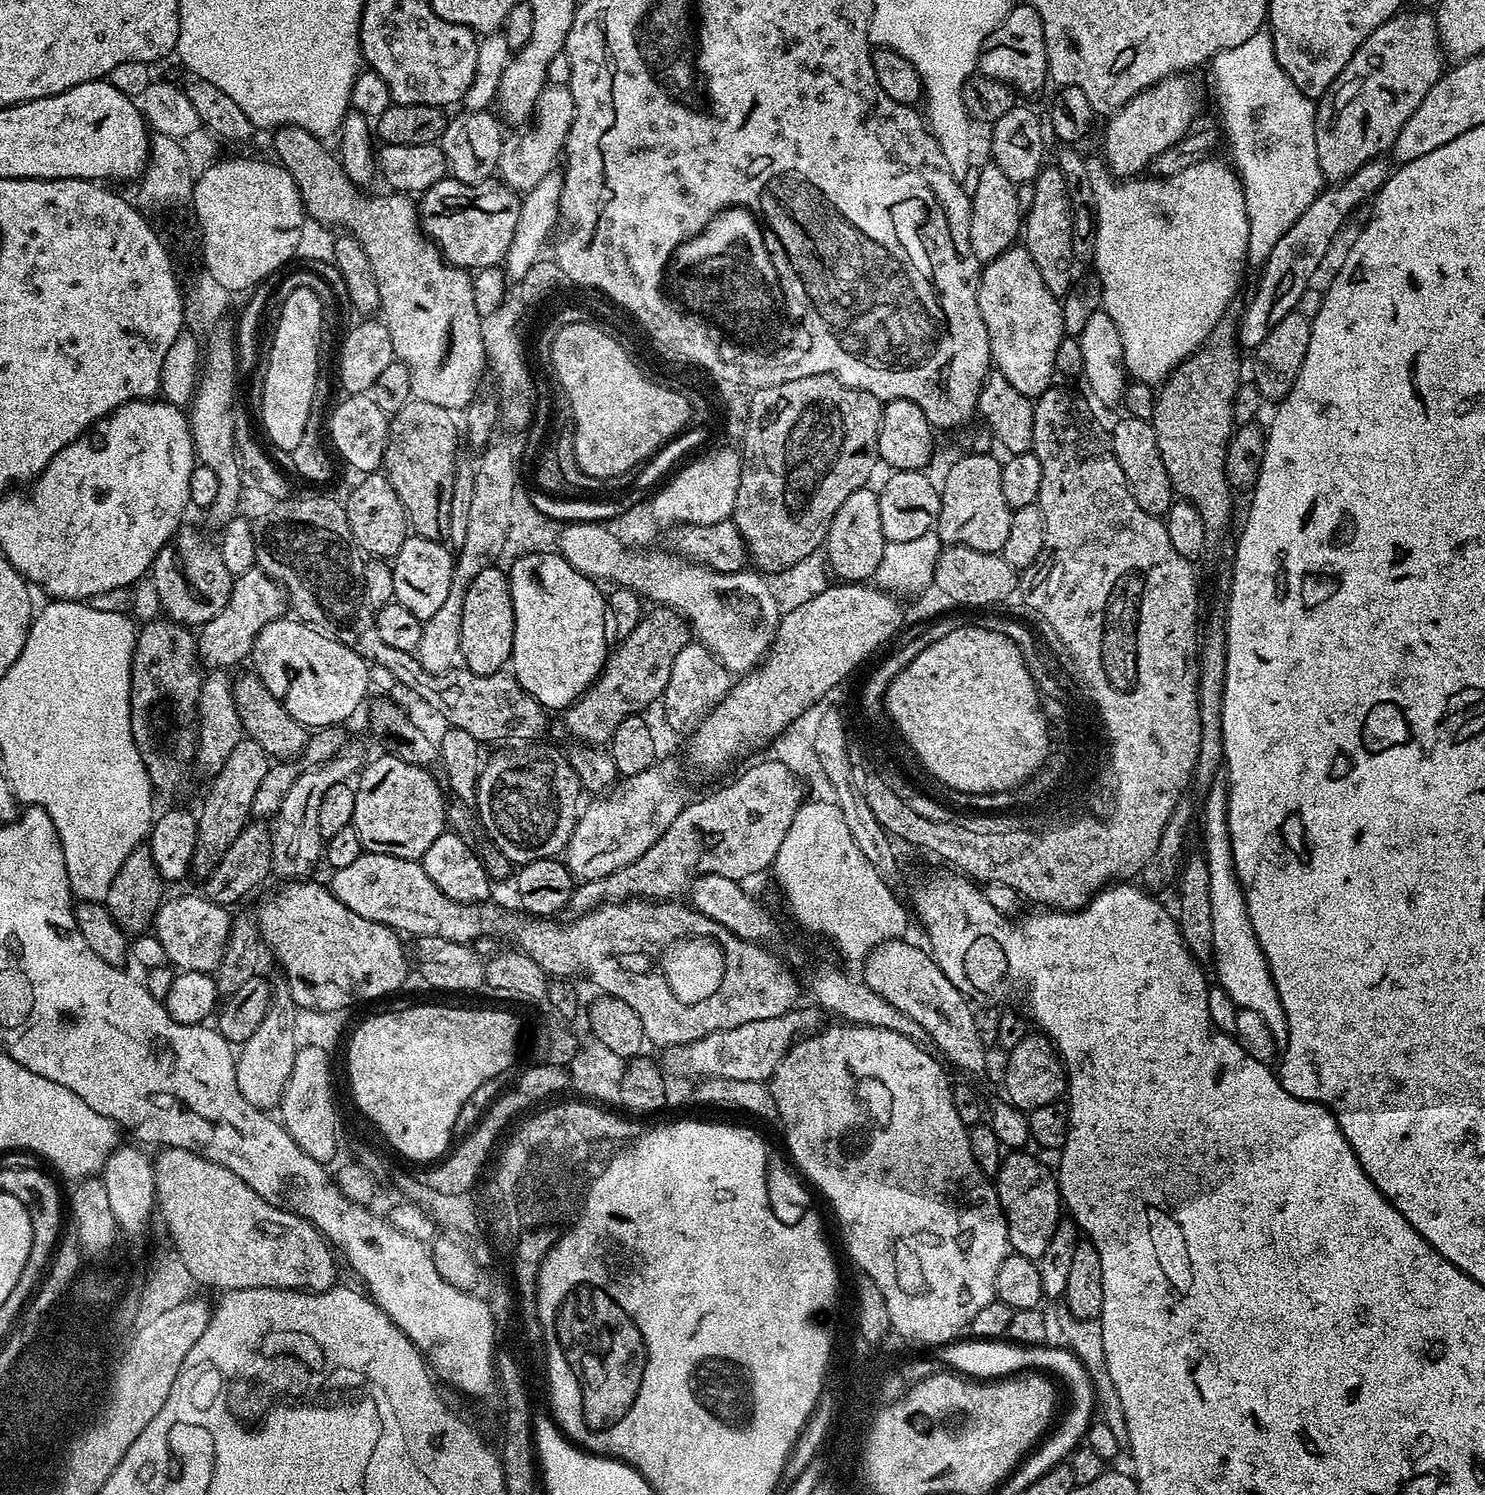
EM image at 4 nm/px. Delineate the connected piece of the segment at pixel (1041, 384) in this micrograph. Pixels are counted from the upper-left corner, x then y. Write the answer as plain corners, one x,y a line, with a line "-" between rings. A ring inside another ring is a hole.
1010,247
1002,254
998,254
998,258
983,265
978,286
978,310
982,314
982,322
986,322
992,363
1005,376
1007,382
1026,397
1038,397
1047,388
1053,387
1052,375
1056,376
1058,372
1055,355
1058,354
1059,344
1066,337
1060,304
1061,301
1057,296
1046,290
1046,282
1042,282
1042,274
1038,274
1038,266
1034,266
1027,248

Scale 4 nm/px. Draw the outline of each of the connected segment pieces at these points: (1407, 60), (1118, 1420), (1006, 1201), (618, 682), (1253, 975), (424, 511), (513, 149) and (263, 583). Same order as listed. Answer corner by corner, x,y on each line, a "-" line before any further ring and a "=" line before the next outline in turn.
1401,10
1388,19
1319,97
1314,122
1318,166
1325,181
1350,178
1366,162
1383,157
1398,138
1406,118
1418,110
1422,98
1442,75
1442,49
1436,35
1436,17
1428,10
=
1058,1306
1057,1308
1056,1310
1047,1309
1044,1312
1044,1317
1046,1318
1046,1334
1049,1338
1053,1338
1052,1342
1055,1347
1068,1349
1086,1367
1087,1373
1090,1374
1091,1384
1095,1388
1097,1409
1101,1421
1108,1425
1116,1437
1117,1444
1120,1446
1120,1453
1116,1460
1116,1470
1120,1474
1135,1477
1136,1467
1134,1466
1132,1452
1129,1450
1129,1432
1126,1430
1122,1402
1119,1401
1118,1392
1114,1387
1114,1382
1111,1381
1109,1368
1106,1366
1101,1324
1097,1319
1082,1320
1074,1318
1068,1312
1067,1308
1063,1306
=
1012,1150
1005,1155
994,1178
998,1202
1004,1211
1008,1227
1008,1247
1017,1256
1039,1262
1054,1238
1054,1230
1062,1219
1062,1201
1057,1177
1028,1150
=
652,606
648,612
641,615
638,626
630,630
630,634
619,641
620,645
609,651
608,658
604,662
604,671
596,677
581,696
563,709
564,728
577,741
589,745
604,746
612,739
615,728
621,725
626,718
643,713
643,708
648,708
652,703
659,701
666,690
666,682
670,682
670,669
674,667
674,658
682,651
682,646
693,643
693,631
685,619
683,611
674,608
=
1221,770
1214,776
1211,786
1205,793
1202,820
1202,855
1207,862
1210,875
1210,918
1213,919
1214,933
1212,962
1216,964
1216,974
1221,986
1236,1004
1235,1007
1247,1007
1258,1012
1268,1024
1277,1047
1282,1048
1288,1043
1288,1023
1265,955
1258,946
1253,926
1250,924
1249,914
1245,908
1245,896
1234,870
1233,848
1230,846
1229,834
1228,796
1229,774
1226,770
=
413,398
410,402
406,402
406,406
402,406
402,410
391,413
388,421
388,441
386,442
386,450
384,451
384,463
382,471
388,477
390,486
394,486
394,492
398,494
398,498
402,498
402,506
408,515
408,523
411,531
415,535
422,538
430,538
431,540
438,540
441,542
447,541
448,531
450,530
450,504
451,495
454,492
454,480
456,474
456,465
458,463
458,456
456,456
456,420
449,409
442,406
434,406
434,402
422,402
=
545,84
537,100
530,126
517,131
520,132
517,136
509,135
505,139
504,150
500,154
498,165
499,179
520,194
529,192
531,188
538,186
538,182
542,182
542,178
546,178
546,174
550,174
557,167
556,155
559,152
561,155
565,151
575,113
574,94
568,85
=
254,566
242,575
235,577
225,608
216,617
206,621
196,636
196,655
200,657
201,665
208,670
232,670
235,664
240,664
243,660
245,663
252,655
252,647
262,626
281,619
289,611
289,608
288,597
284,589
280,587
280,583
270,579
262,569

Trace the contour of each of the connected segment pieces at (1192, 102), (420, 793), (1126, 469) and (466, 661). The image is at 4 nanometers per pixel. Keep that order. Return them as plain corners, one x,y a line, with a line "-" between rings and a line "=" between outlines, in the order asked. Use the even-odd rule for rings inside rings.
1188,74
1168,76
1130,98
1126,106
1107,117
1104,156
1108,159
1107,171
1113,177
1139,177
1156,155
1179,145
1189,135
1188,127
1196,116
1196,99
1200,96
1199,86
1190,77
=
383,754
373,764
363,765
358,779
355,781
356,797
354,798
354,814
351,827
358,834
364,851
374,854
390,854
394,858
420,860
430,850
434,838
438,838
446,830
445,789
431,776
429,769
422,764
411,764
391,754
=
1125,415
1123,419
1110,428
1114,458
1118,458
1118,466
1122,466
1122,474
1126,474
1126,486
1134,502
1138,502
1138,506
1142,506
1146,514
1163,518
1167,516
1174,502
1174,493
1170,474
1166,474
1166,466
1162,466
1158,438
1149,421
1129,415
=
500,566
481,567
476,577
463,589
466,602
463,603
461,646
459,659
463,667
474,674
490,675
501,671
511,661
514,646
514,602
512,587
508,584
508,572

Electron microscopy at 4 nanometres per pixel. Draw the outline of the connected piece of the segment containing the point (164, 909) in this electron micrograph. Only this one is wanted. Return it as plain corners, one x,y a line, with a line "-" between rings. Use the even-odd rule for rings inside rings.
203,895
176,896
165,899
156,911
154,935
162,942
162,950
166,950
168,964
182,972
215,973
219,968
226,942
230,934
232,916
229,909
215,904

